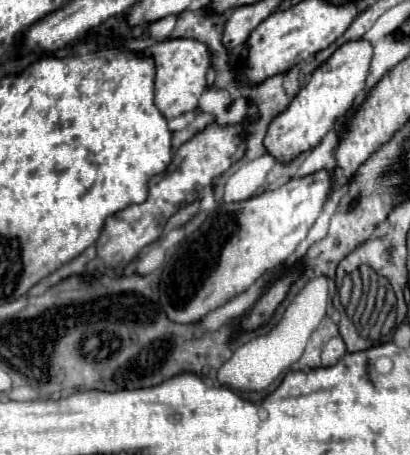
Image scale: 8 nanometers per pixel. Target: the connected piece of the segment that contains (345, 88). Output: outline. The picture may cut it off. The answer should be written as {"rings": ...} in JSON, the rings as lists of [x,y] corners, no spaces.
{"rings":[[[355,39],[343,43],[325,63],[321,63],[309,77],[309,81],[299,89],[291,105],[277,115],[267,131],[265,147],[279,161],[287,163],[299,155],[299,151],[313,149],[321,143],[321,139],[335,127],[337,119],[341,119],[353,101],[363,93],[365,79],[369,75],[373,57],[373,45],[367,39]]]}

